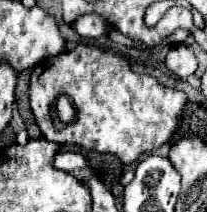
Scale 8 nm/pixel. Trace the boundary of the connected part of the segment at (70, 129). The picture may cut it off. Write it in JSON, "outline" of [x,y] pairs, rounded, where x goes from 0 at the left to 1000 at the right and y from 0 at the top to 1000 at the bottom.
{"outline":[[[411,208],[266,274],[217,274],[159,321],[140,472],[179,585],[188,528],[237,528],[275,443],[324,443],[353,472],[372,557],[295,613],[237,604],[217,623],[227,651],[285,679],[372,670],[420,717],[556,726],[604,774],[652,764],[691,717],[729,717],[816,670],[903,481],[894,434],[807,415],[739,358],[633,340],[604,264]]]}

